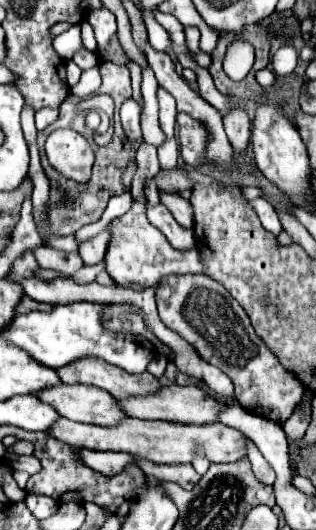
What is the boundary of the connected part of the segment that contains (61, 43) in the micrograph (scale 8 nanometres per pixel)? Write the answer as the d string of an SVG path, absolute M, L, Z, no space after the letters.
M78 24L54 38L54 50L62 60L70 60L74 56L74 52L80 48L82 48L82 40L80 40L80 26Z

